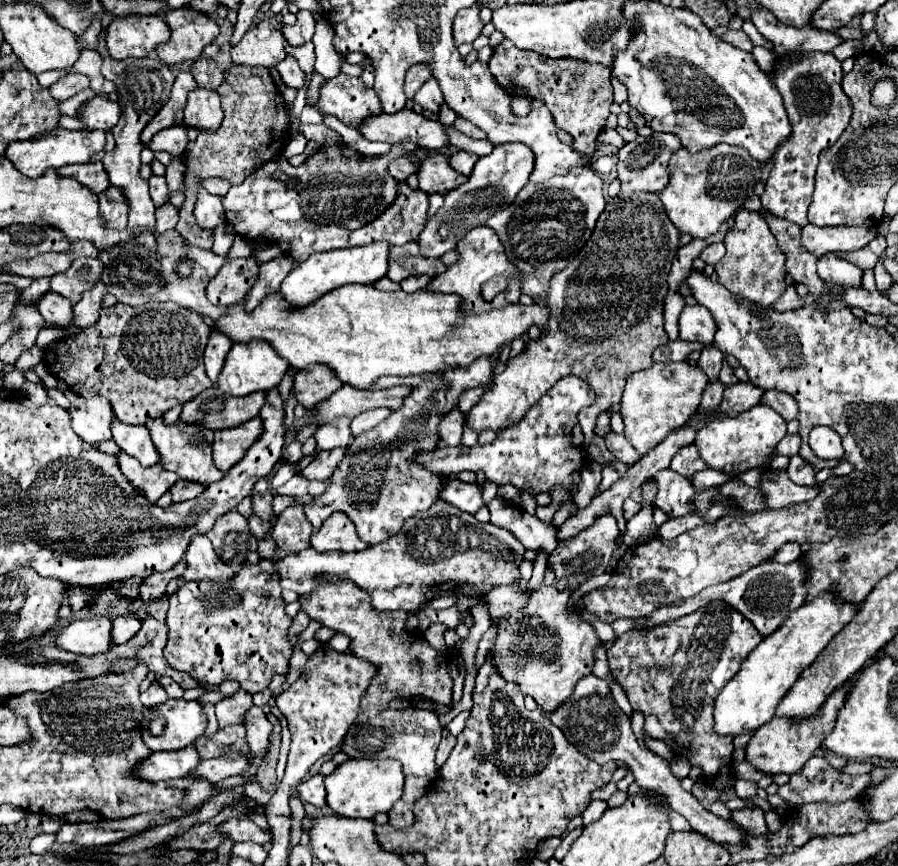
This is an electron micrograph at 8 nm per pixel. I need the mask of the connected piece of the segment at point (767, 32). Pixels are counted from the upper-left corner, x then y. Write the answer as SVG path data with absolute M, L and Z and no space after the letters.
M759 8L751 14L751 22L757 26L763 38L773 44L773 52L789 54L789 52L831 52L835 46L843 42L841 36L817 28L793 28L781 24L773 14L765 8Z

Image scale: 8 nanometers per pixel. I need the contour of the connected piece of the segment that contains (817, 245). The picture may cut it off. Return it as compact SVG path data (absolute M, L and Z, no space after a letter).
M807 224L801 230L803 246L815 256L823 256L827 252L861 250L875 236L877 236L877 228L819 228Z

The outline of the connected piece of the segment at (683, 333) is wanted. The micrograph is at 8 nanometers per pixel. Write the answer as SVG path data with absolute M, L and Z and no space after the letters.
M697 304L697 306L685 306L679 316L679 338L687 342L701 342L711 344L715 338L717 324L711 316L711 312Z

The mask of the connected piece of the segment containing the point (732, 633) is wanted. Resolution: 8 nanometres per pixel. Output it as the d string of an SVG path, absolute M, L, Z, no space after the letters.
M715 600L713 604L663 624L649 634L643 634L643 630L625 632L607 650L607 658L611 674L625 688L631 706L645 714L645 732L653 738L661 738L671 748L681 748L685 754L689 754L691 766L703 768L705 780L721 788L731 778L733 736L717 736L713 730L713 702L723 690L723 684L735 676L741 662L761 640L763 636L757 632L757 628L753 628L753 624L749 624L749 620L745 620L745 616L741 616L741 612L729 608L729 604L723 604L723 600Z

